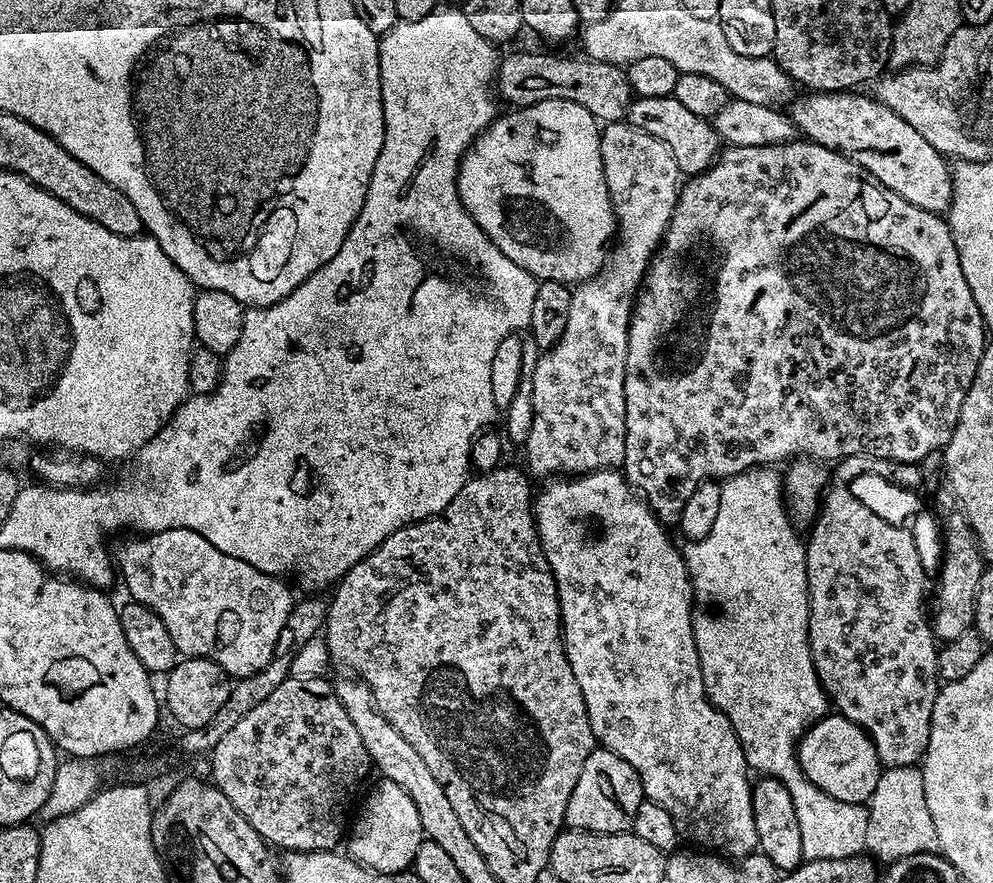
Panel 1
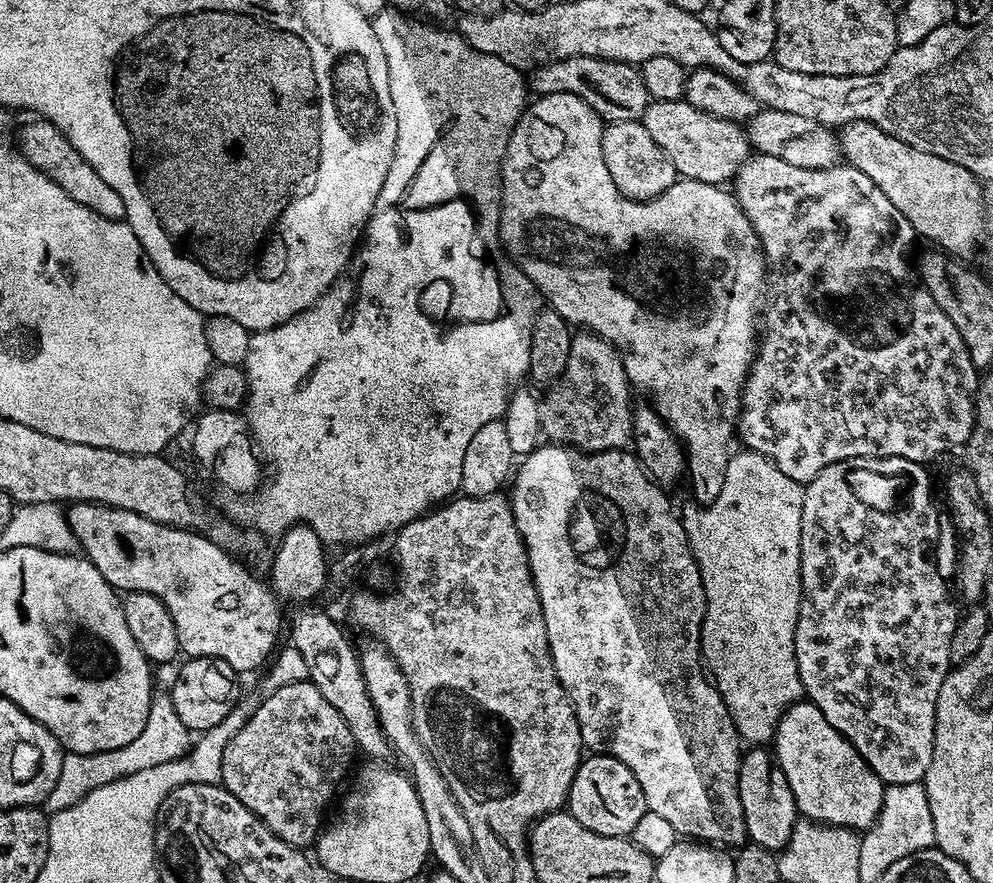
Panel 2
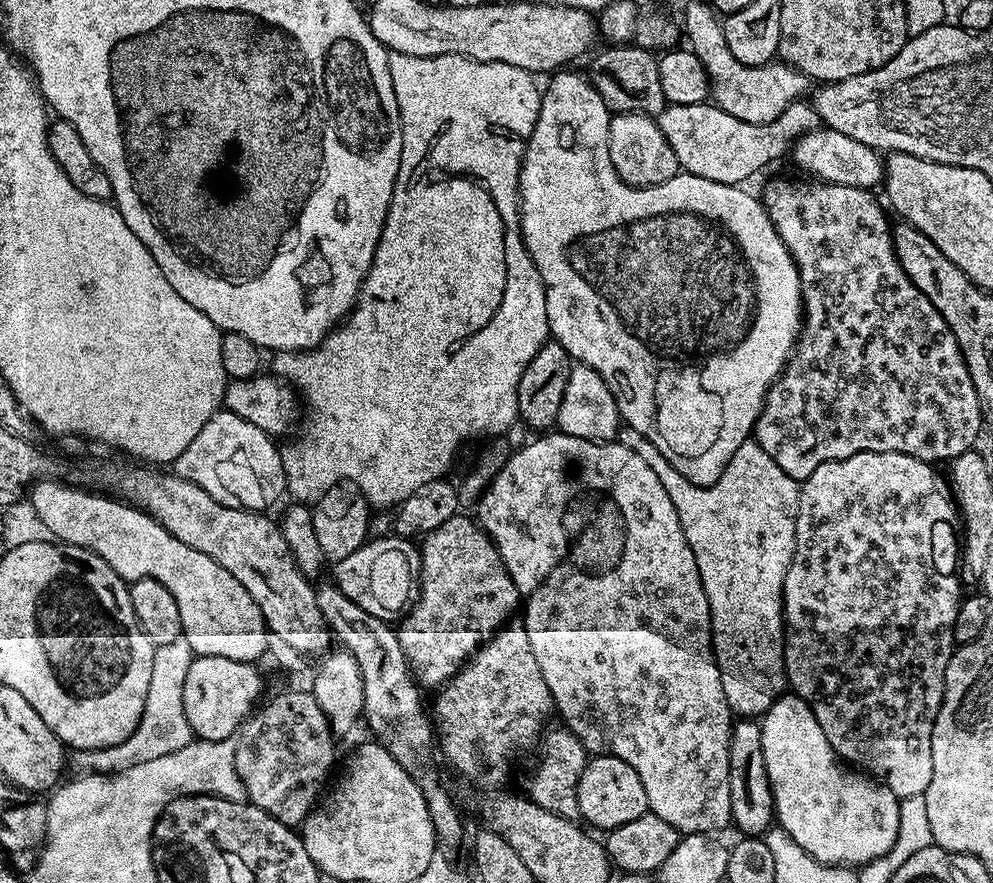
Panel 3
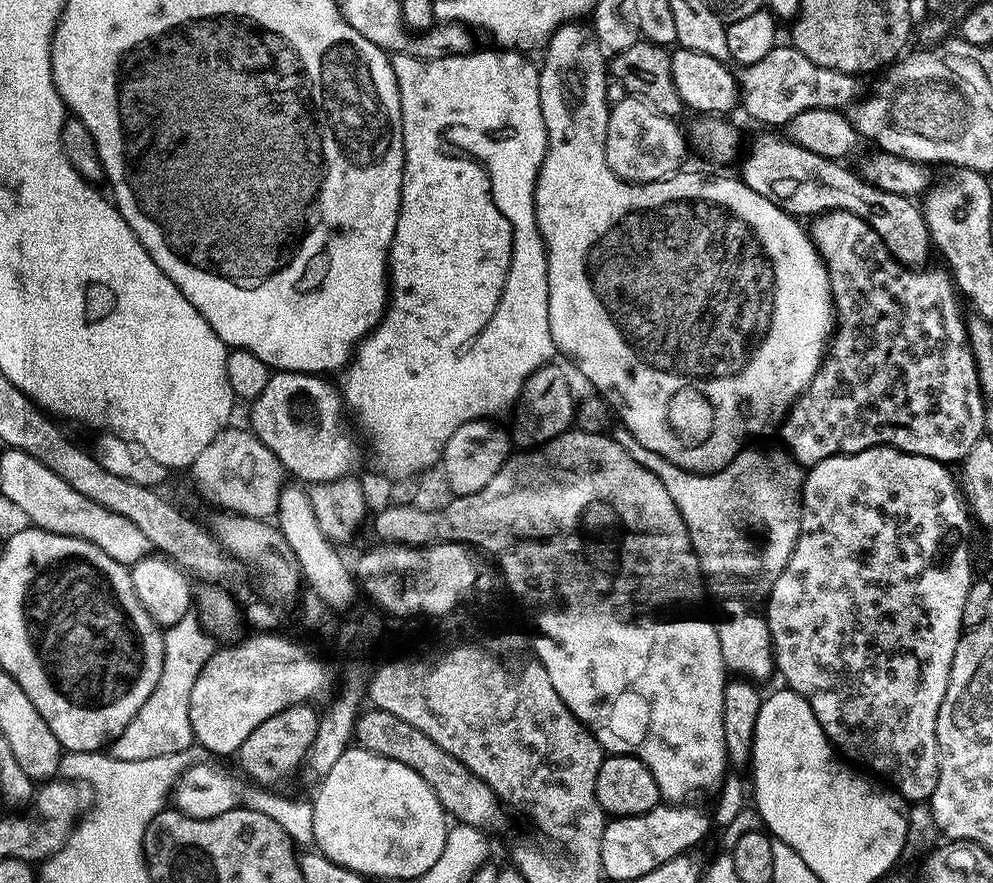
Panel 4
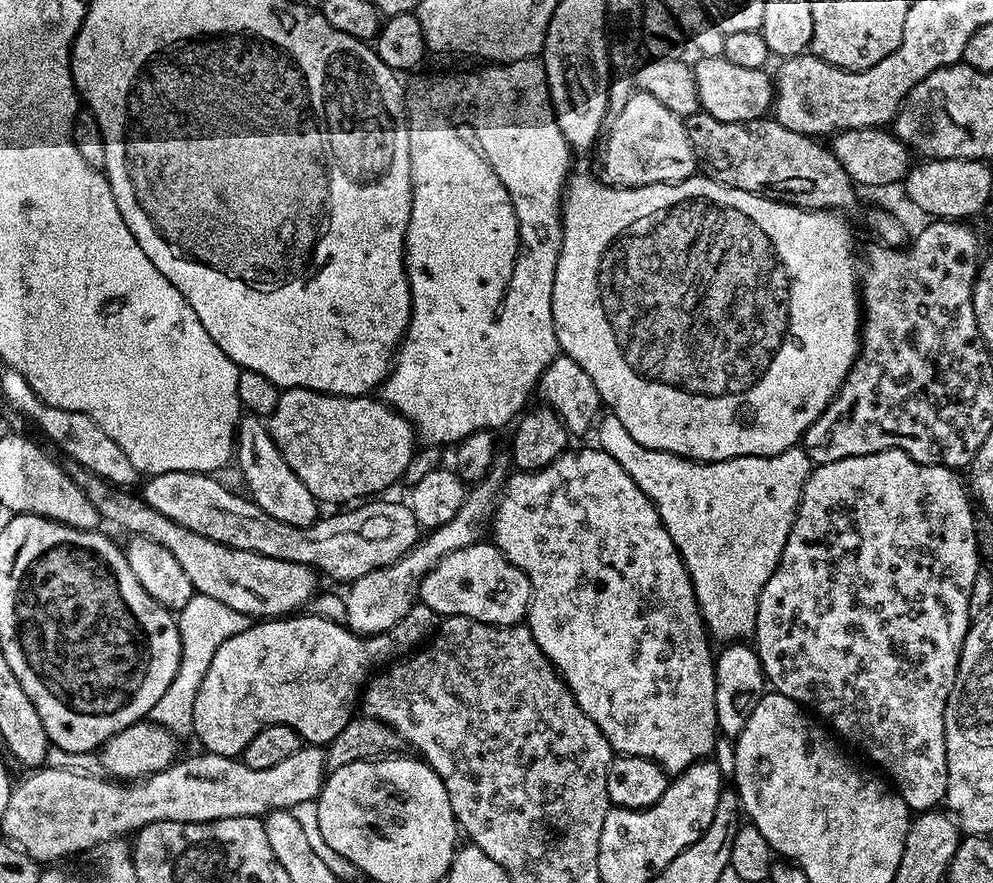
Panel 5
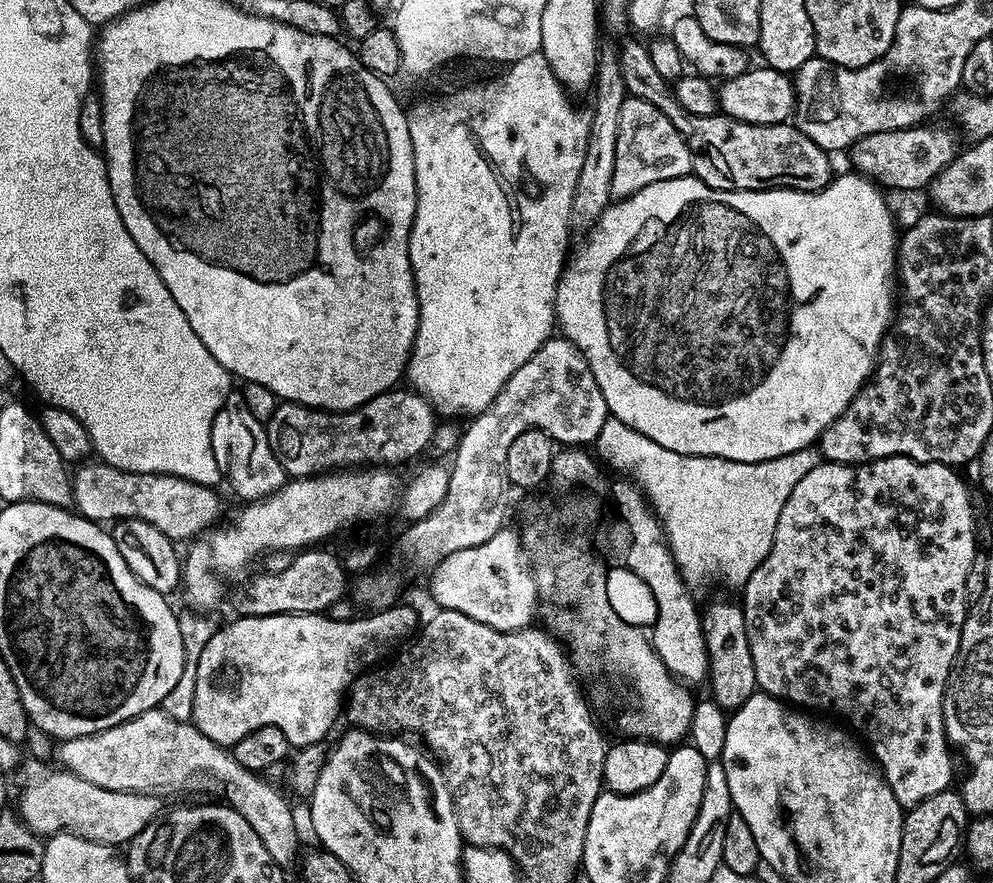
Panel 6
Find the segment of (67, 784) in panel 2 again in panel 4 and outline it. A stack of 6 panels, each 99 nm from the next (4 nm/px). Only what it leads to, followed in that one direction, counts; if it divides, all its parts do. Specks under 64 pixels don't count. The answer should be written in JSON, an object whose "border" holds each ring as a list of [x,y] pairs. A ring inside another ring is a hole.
{"border":[[[193,613],[181,618],[163,633],[162,674],[159,675],[158,684],[142,704],[142,709],[127,724],[126,730],[109,745],[109,755],[119,761],[141,761],[161,757],[162,754],[182,753],[195,743],[189,714],[190,690],[194,688],[202,666],[215,652],[216,642]]]}

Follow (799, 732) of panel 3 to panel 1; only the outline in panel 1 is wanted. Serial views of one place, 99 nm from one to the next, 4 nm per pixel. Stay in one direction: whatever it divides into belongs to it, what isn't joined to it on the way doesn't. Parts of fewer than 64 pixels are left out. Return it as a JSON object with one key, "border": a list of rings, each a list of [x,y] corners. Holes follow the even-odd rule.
{"border":[[[829,714],[823,720],[817,720],[800,739],[798,755],[800,768],[806,778],[830,794],[830,798],[851,804],[869,803],[875,786],[878,785],[882,765],[876,753],[875,742],[857,724],[839,714]]]}

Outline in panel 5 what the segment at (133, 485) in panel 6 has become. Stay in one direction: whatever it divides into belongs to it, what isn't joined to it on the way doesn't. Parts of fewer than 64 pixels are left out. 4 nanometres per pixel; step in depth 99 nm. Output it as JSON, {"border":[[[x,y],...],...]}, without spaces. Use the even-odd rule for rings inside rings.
{"border":[[[174,470],[166,474],[148,476],[142,484],[142,487],[144,486],[142,499],[151,508],[158,510],[158,514],[166,514],[170,522],[178,522],[178,526],[192,530],[194,534],[200,534],[214,542],[238,550],[250,550],[275,560],[304,564],[321,573],[324,571],[332,580],[345,580],[345,582],[362,578],[363,575],[370,574],[376,568],[388,567],[397,562],[422,539],[422,527],[416,521],[409,505],[404,502],[395,504],[392,500],[384,500],[388,498],[372,498],[367,502],[360,502],[349,507],[344,510],[349,510],[349,512],[344,512],[341,516],[328,516],[325,520],[323,517],[317,519],[315,524],[298,528],[286,522],[278,522],[278,518],[266,514],[247,495],[239,496],[238,493],[231,492],[222,481],[216,479],[220,478],[207,472],[187,472],[186,470]]]}

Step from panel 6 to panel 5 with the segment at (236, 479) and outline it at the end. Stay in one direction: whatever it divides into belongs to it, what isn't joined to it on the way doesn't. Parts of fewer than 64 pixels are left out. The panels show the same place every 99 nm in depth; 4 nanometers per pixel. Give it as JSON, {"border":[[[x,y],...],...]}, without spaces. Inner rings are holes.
{"border":[[[245,415],[238,425],[234,437],[234,460],[240,463],[240,476],[244,479],[247,495],[266,514],[278,518],[278,522],[286,522],[290,526],[305,528],[315,524],[318,519],[316,497],[302,486],[302,482],[286,466],[286,458],[278,450],[268,432],[268,425],[259,416]]]}

